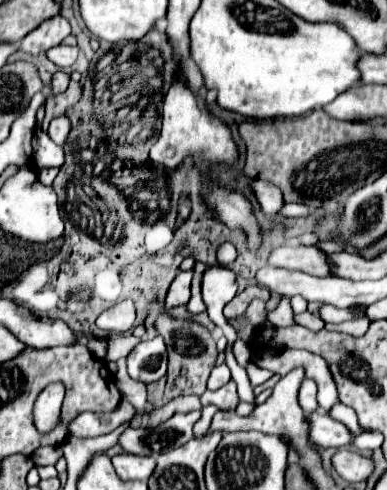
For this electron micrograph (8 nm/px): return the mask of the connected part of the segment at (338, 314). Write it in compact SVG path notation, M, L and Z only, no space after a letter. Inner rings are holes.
M325 305L319 313L321 313L321 319L323 319L323 321L329 321L329 323L341 323L341 321L347 321L347 319L363 317L361 311L357 311L355 317L353 317L351 311L347 311L347 309L337 309L337 307L333 307L333 305Z

